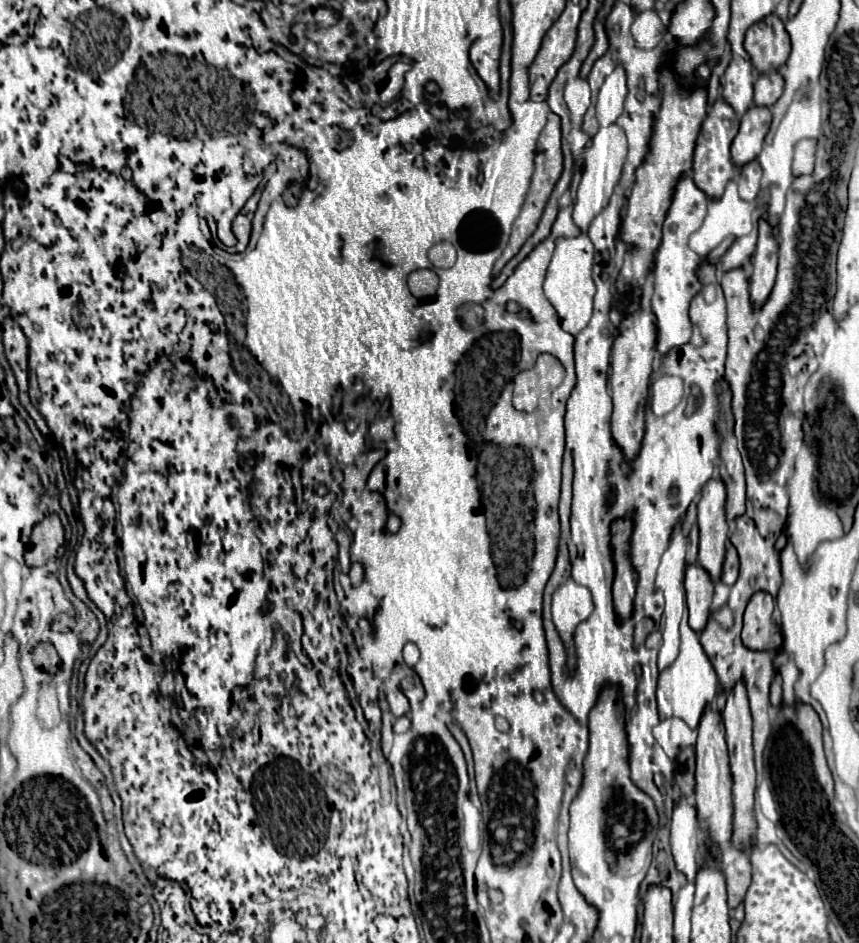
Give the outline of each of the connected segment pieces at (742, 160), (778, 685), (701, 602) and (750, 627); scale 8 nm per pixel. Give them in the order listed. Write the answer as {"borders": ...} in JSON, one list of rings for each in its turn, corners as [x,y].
{"borders":[[[[752,105],[740,123],[740,133],[732,143],[732,159],[736,165],[746,165],[754,161],[762,149],[764,137],[770,129],[772,113],[768,107]]],[[[778,671],[774,673],[772,685],[770,685],[770,703],[772,705],[780,705],[782,703],[782,679],[780,679]]],[[[690,565],[686,569],[686,605],[688,605],[688,625],[694,633],[702,633],[710,619],[710,601],[714,595],[714,583],[708,573]]],[[[770,593],[752,595],[746,613],[744,613],[744,629],[742,641],[752,651],[770,651],[778,653],[782,649],[782,633],[780,627],[772,619],[774,613],[774,597]]]]}

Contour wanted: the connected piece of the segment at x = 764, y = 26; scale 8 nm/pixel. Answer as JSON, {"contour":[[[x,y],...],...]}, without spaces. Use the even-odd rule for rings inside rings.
{"contour":[[[776,13],[766,15],[748,29],[744,45],[760,73],[780,69],[786,63],[790,51],[790,39],[784,29],[784,21]]]}

